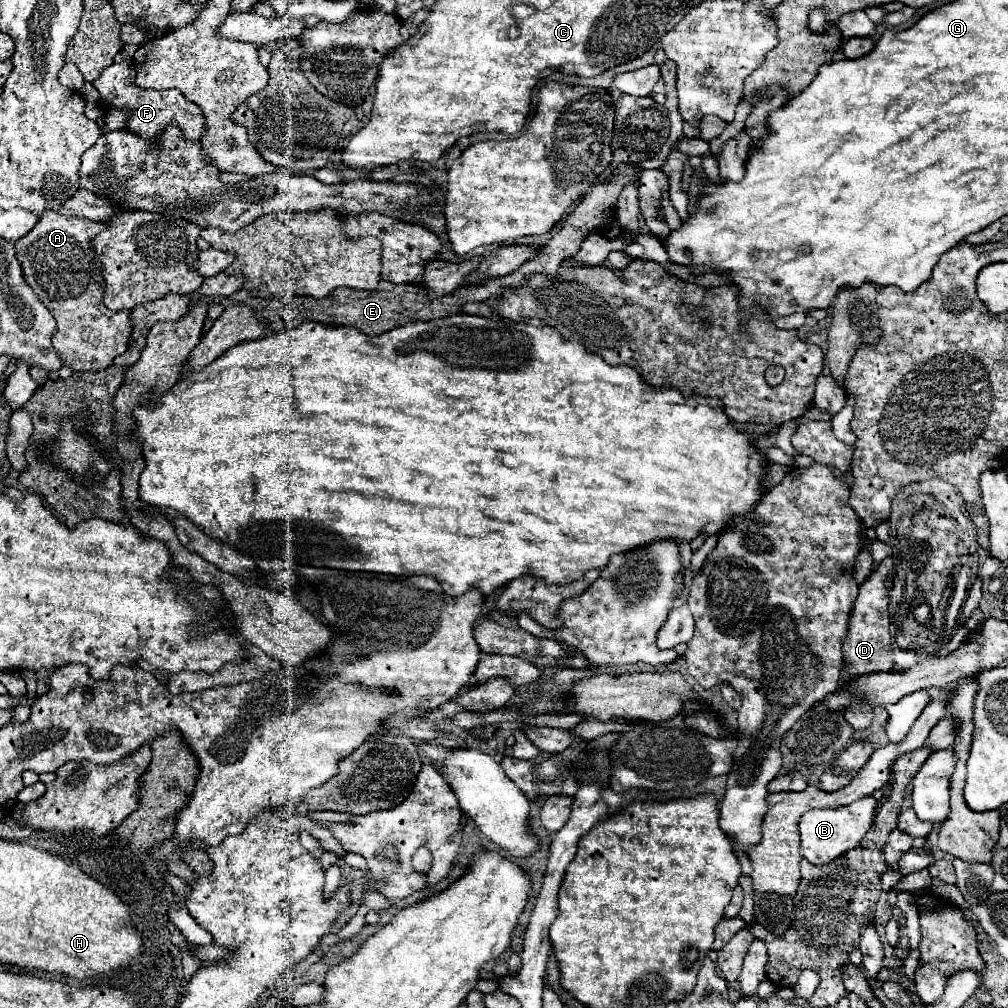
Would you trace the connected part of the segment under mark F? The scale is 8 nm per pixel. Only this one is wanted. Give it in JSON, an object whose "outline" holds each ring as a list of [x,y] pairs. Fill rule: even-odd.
{"outline":[[[120,61],[114,63],[110,67],[106,67],[102,71],[102,75],[92,83],[98,93],[100,93],[100,107],[104,111],[104,115],[120,109],[126,113],[126,131],[138,135],[140,139],[150,141],[152,145],[162,141],[164,129],[170,123],[176,123],[176,127],[180,127],[184,139],[188,141],[198,141],[202,135],[202,127],[204,127],[204,115],[200,111],[200,107],[196,107],[192,101],[184,99],[184,95],[178,89],[166,89],[166,91],[144,91],[140,87],[136,87],[134,83],[136,79],[136,69],[130,61]]]}

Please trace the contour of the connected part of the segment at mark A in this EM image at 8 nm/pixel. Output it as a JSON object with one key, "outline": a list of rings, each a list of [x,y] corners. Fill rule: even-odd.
{"outline":[[[48,211],[28,235],[16,241],[16,257],[20,259],[26,283],[56,317],[58,331],[52,337],[52,345],[62,363],[74,371],[104,369],[112,365],[114,357],[124,353],[120,351],[120,345],[126,345],[132,333],[128,309],[110,311],[102,305],[102,263],[92,247],[92,239],[104,229],[106,223]]]}

